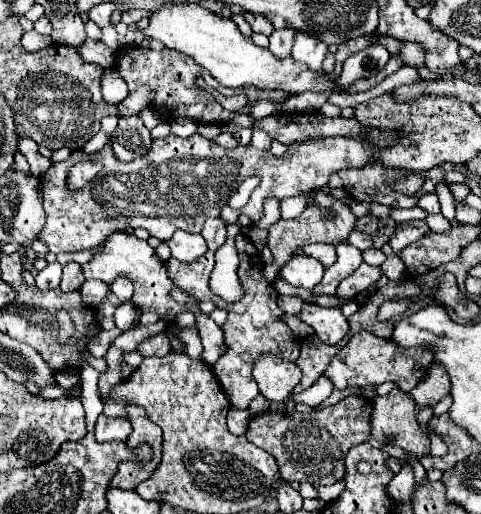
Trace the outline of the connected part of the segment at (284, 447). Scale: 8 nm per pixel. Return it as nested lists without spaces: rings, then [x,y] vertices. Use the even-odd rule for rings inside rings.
[[[349,395],[343,401],[329,405],[315,413],[287,413],[287,411],[265,411],[255,415],[247,429],[247,439],[271,453],[281,469],[281,479],[287,483],[311,483],[331,485],[345,477],[345,455],[353,445],[371,439],[371,417],[373,403],[369,399]]]

